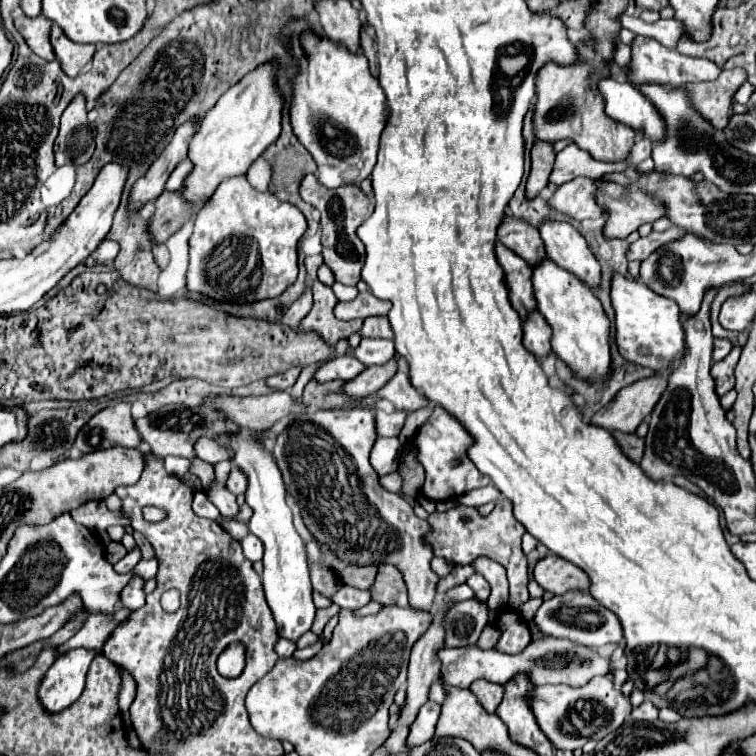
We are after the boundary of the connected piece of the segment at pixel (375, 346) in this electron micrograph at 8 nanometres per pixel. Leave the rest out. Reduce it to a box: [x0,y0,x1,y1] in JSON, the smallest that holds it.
[354,339,394,365]

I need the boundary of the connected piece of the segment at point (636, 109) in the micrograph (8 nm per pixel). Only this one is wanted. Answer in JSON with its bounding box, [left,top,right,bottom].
[598,77,666,141]

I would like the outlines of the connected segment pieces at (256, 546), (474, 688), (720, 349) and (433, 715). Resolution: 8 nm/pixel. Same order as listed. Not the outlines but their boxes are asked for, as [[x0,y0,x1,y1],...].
[[240,535,264,563],[470,681,502,713],[712,339,732,361],[408,701,440,747]]

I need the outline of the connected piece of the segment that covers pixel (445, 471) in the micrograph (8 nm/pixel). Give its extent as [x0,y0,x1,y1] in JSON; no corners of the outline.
[414,413,490,501]

